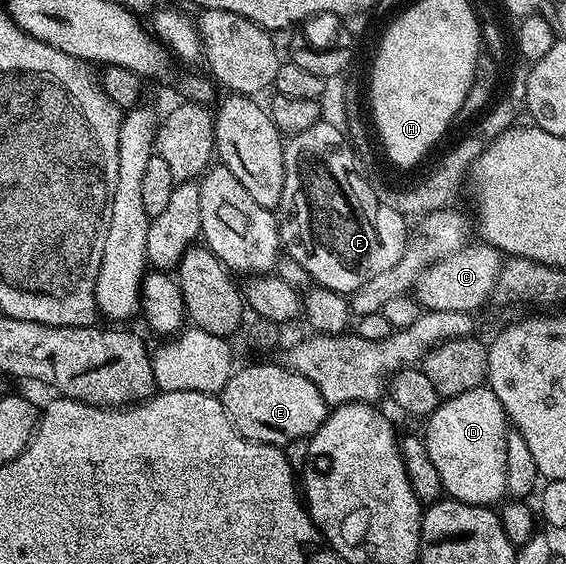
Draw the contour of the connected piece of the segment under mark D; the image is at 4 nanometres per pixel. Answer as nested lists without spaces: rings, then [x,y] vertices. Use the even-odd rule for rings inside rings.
[[[483,384],[468,392],[460,392],[460,396],[455,398],[439,401],[438,407],[430,413],[425,426],[424,441],[428,448],[428,456],[432,456],[432,464],[436,464],[436,472],[440,472],[442,489],[449,497],[456,502],[466,502],[470,506],[493,507],[494,502],[503,501],[508,464],[508,419],[500,400],[496,400],[496,392],[492,392],[489,385]]]

